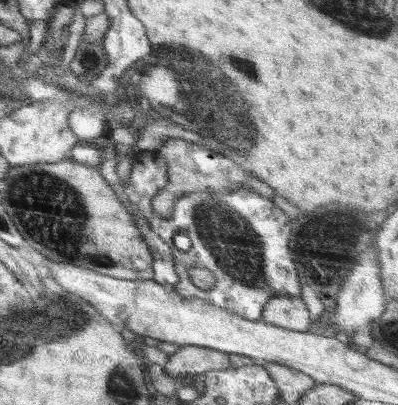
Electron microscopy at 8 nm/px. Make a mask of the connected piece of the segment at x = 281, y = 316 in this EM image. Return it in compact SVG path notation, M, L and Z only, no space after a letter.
M275 295L265 305L261 320L290 331L309 332L312 318L302 298Z

